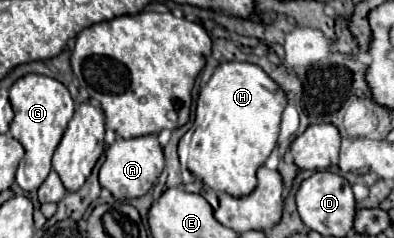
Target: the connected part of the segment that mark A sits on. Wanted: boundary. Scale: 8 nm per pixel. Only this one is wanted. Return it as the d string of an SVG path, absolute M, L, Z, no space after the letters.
M155 134L149 136L139 136L131 140L115 140L107 152L105 152L105 162L99 170L99 184L107 188L117 200L131 200L147 194L157 180L157 176L163 170L163 148L159 146L159 140Z

